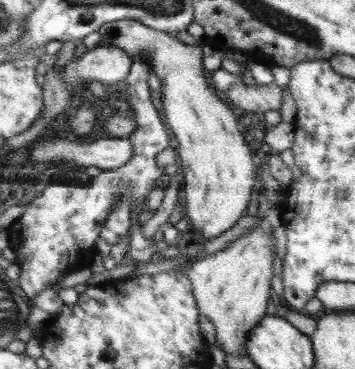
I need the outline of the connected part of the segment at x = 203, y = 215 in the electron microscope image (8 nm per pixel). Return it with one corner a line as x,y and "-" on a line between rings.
128,18
105,23
99,33
100,46
115,45
123,49
133,59
137,55
145,55
154,75
161,79
160,95
164,106
166,127
172,129
176,141
179,142
177,154
180,157
180,163
182,163
181,174
184,181
181,188
182,203
184,217
190,221
188,222
189,227
194,229
196,235
201,235
205,241
212,241
225,231
232,229
240,220
244,210
246,211
252,190
258,188
259,174
258,168
253,165
251,151
240,132
241,127
238,125
234,110
217,95
209,75
204,74
203,45
195,47
184,44
172,34
146,27
146,24

